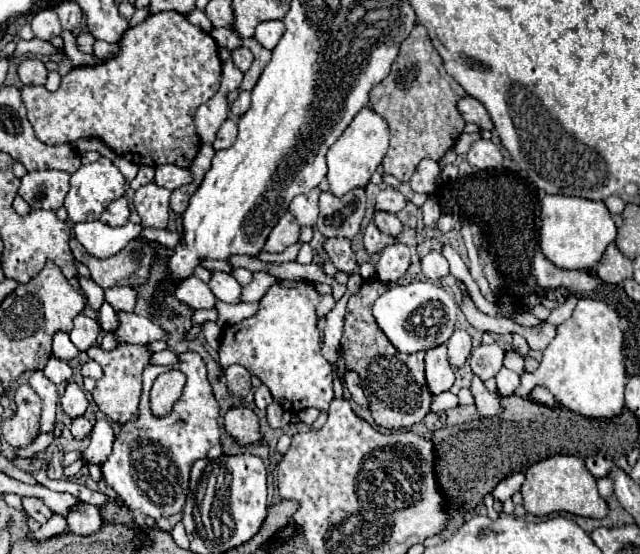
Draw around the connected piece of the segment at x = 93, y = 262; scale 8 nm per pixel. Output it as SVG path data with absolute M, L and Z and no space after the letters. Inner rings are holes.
M74 237L70 239L70 249L76 261L84 263L90 269L92 279L104 289L114 287L114 285L140 285L148 279L148 269L150 269L152 259L148 259L148 249L138 241L132 243L132 253L130 253L130 247L126 247L124 251L108 259L96 259L88 255Z

